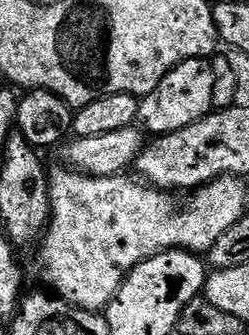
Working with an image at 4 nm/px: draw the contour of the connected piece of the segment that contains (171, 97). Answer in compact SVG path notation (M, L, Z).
M197 57L180 63L164 78L147 97L141 98L138 103L137 124L147 134L161 135L180 131L214 109L212 103L212 86L216 83L213 64L209 60Z

